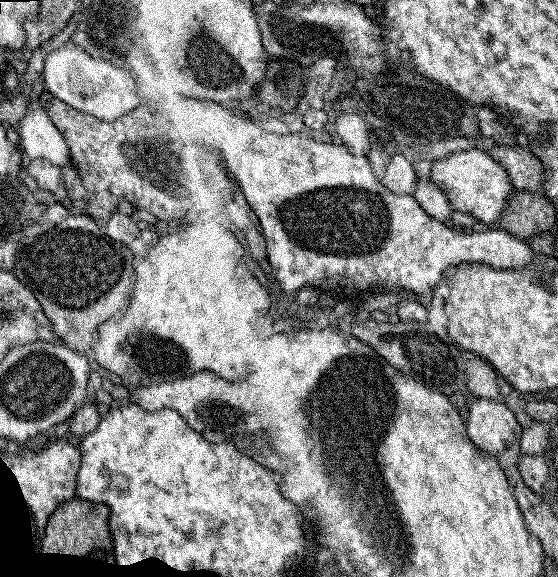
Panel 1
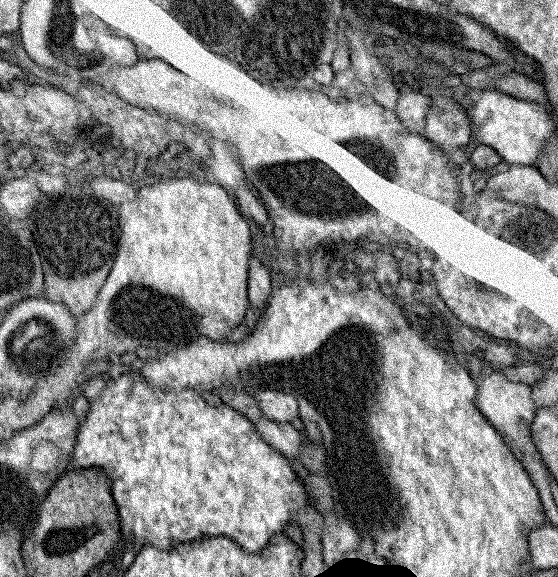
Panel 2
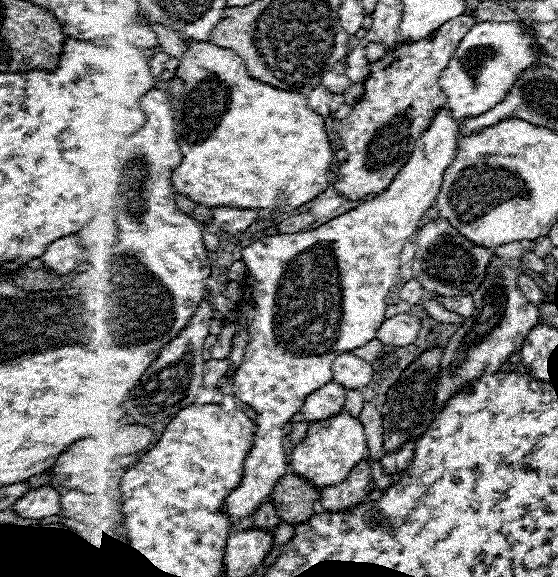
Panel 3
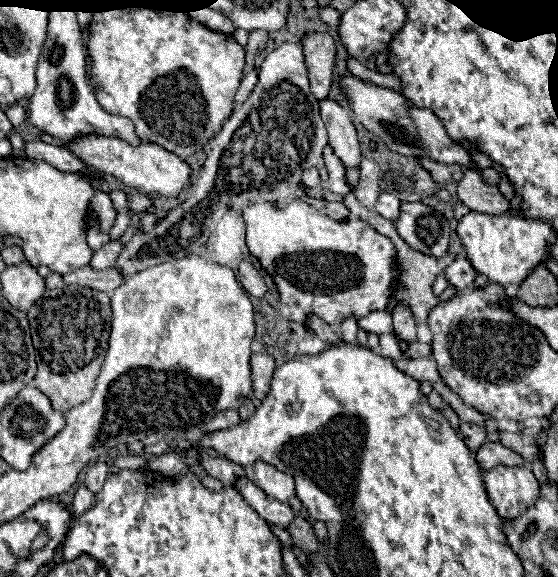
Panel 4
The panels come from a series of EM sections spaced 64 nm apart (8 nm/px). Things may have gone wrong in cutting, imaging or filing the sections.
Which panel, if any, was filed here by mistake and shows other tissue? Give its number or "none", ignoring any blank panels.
none

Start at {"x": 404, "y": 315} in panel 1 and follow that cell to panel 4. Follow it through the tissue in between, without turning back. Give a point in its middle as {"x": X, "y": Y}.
{"x": 403, "y": 318}

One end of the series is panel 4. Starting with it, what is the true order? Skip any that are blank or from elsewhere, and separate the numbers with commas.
4, 2, 3, 1

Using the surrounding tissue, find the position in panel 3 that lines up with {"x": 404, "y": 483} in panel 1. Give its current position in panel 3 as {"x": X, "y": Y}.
{"x": 40, "y": 371}

